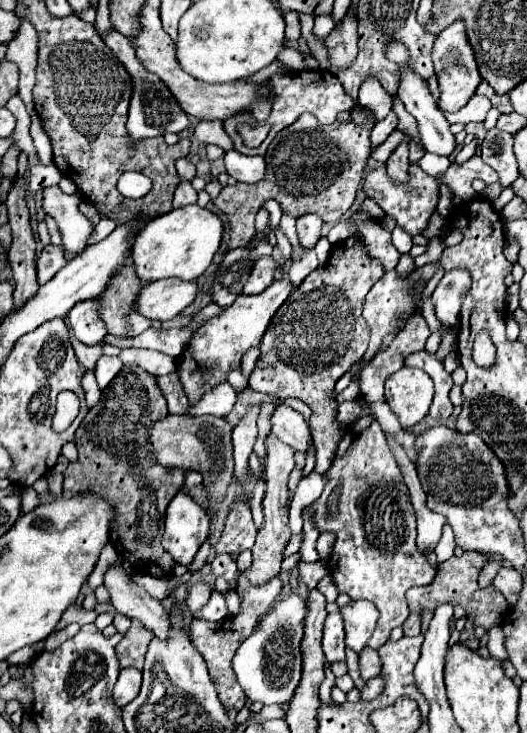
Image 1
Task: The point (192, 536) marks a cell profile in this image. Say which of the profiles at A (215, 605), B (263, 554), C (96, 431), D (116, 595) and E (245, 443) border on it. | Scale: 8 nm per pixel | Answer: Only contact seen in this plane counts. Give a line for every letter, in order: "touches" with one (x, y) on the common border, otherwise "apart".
A: apart
B: apart
C: touches (163, 528)
D: apart
E: apart

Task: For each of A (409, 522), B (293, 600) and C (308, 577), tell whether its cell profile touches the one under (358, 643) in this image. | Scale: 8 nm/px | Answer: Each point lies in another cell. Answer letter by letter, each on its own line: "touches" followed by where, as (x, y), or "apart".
A: touches (377, 617)
B: apart
C: apart

